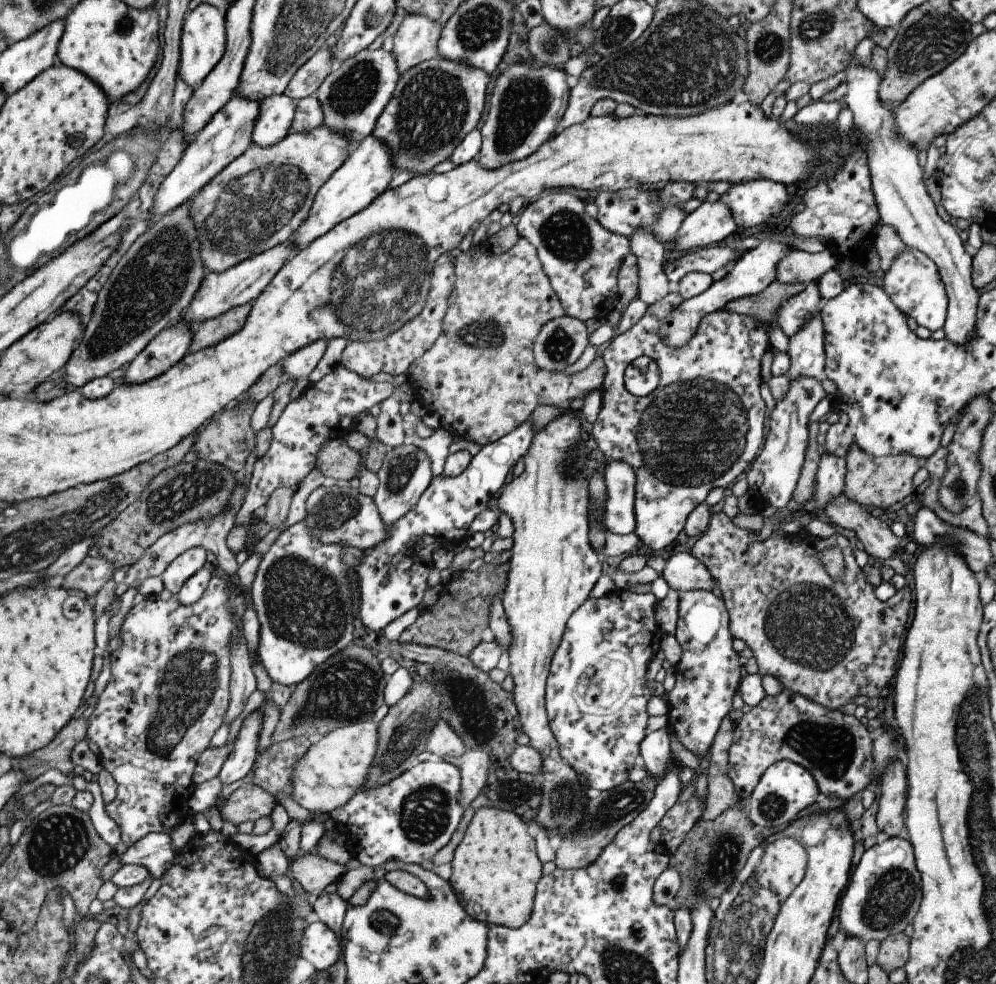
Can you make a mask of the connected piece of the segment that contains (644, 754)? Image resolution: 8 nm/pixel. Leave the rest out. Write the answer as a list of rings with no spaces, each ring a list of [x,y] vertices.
[[[668,727],[649,731],[639,743],[640,764],[652,777],[663,778],[666,762],[671,758]]]

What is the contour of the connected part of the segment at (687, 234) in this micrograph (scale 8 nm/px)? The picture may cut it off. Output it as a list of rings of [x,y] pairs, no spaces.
[[[703,199],[699,206],[682,220],[676,239],[666,250],[667,256],[672,256],[673,250],[687,252],[723,240],[735,227],[731,211],[723,201],[717,199],[709,202]]]

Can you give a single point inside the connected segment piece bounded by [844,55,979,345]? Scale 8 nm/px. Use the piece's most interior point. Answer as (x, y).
(900, 198)

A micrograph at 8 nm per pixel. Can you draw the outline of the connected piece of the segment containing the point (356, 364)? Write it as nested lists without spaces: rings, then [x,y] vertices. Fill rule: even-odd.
[[[443,253],[437,257],[437,260],[432,264],[430,285],[421,310],[407,323],[383,338],[370,341],[349,341],[341,353],[339,366],[353,371],[358,377],[364,379],[377,374],[377,372],[385,372],[391,377],[405,373],[411,362],[418,359],[439,336],[441,323],[448,307],[447,299],[454,285],[453,267],[449,253]]]

